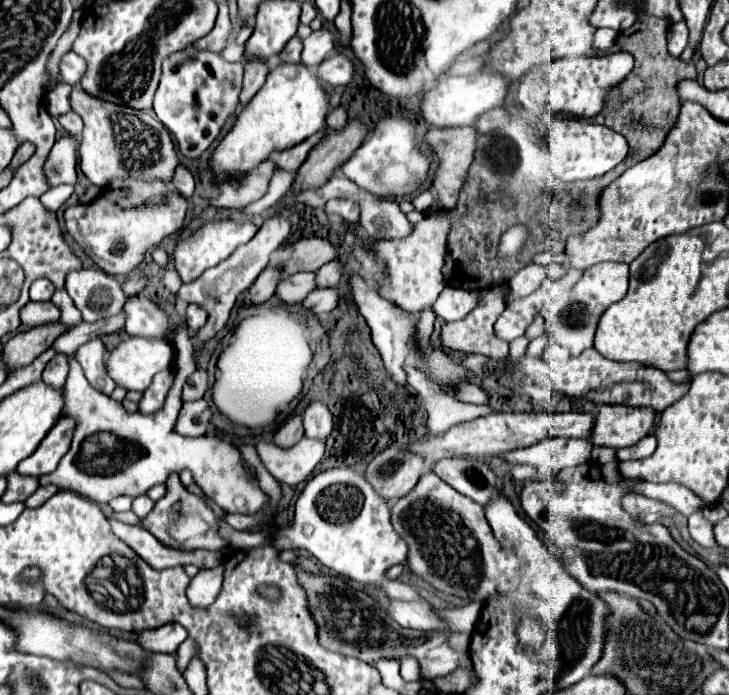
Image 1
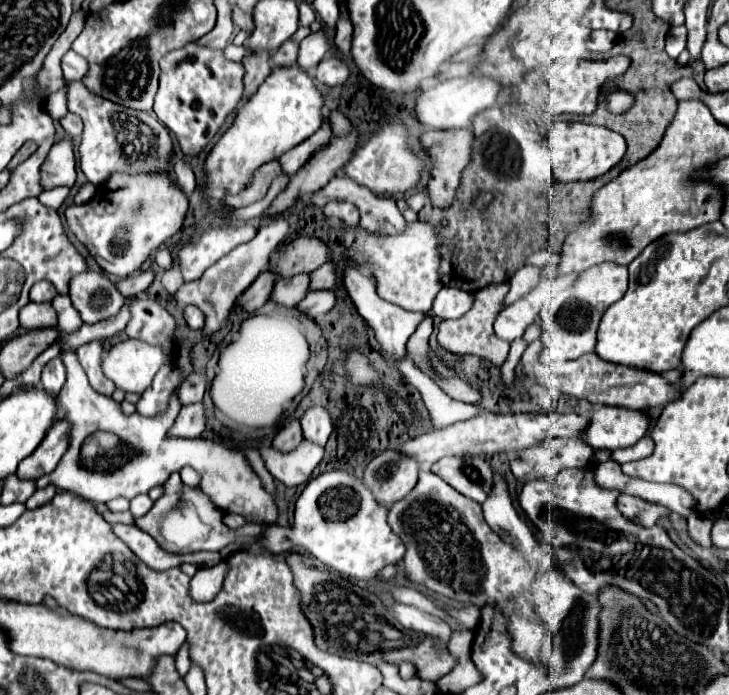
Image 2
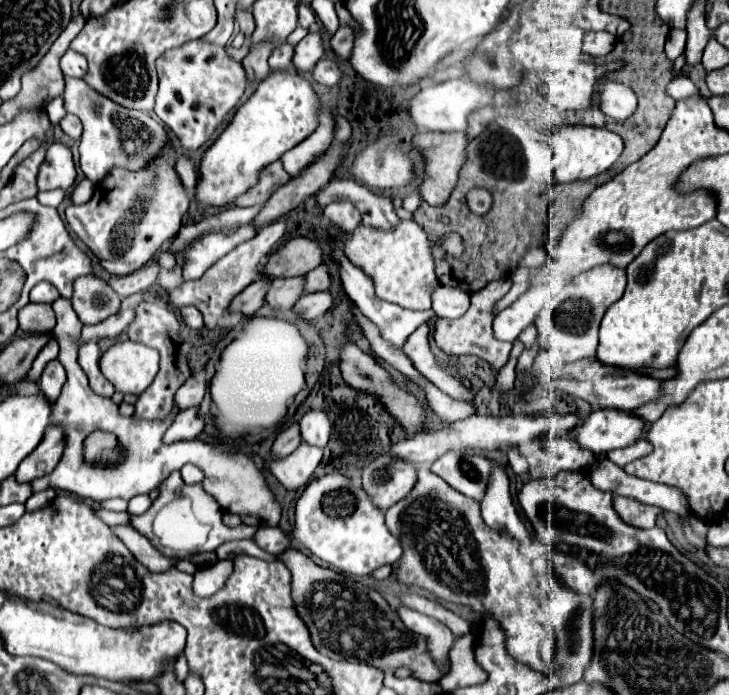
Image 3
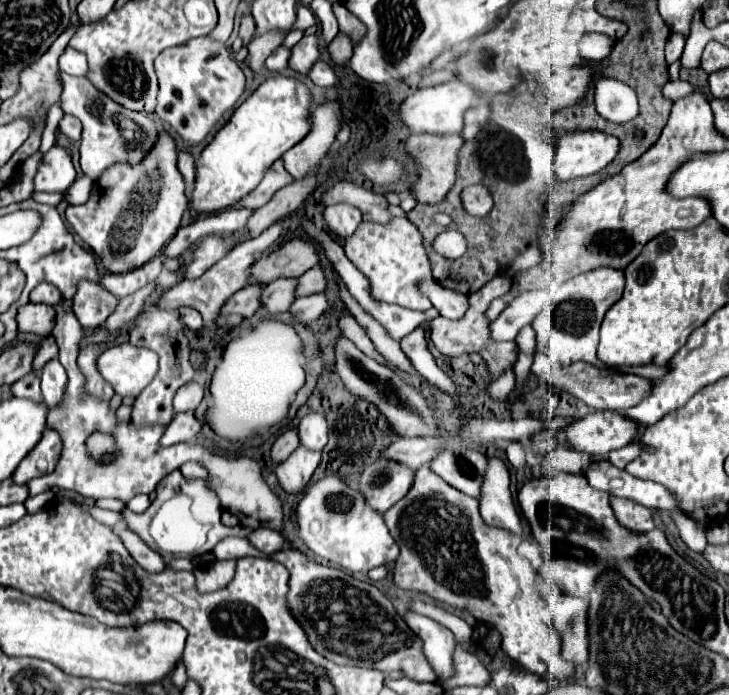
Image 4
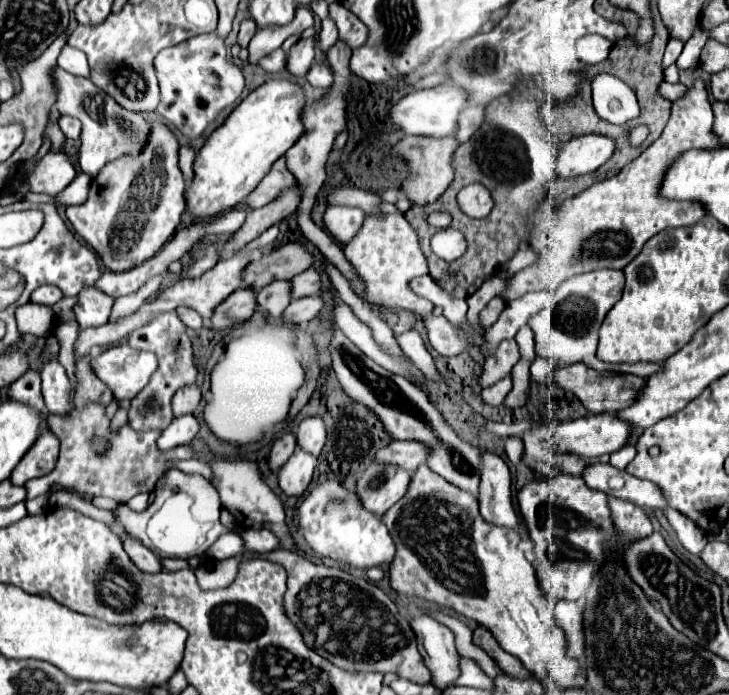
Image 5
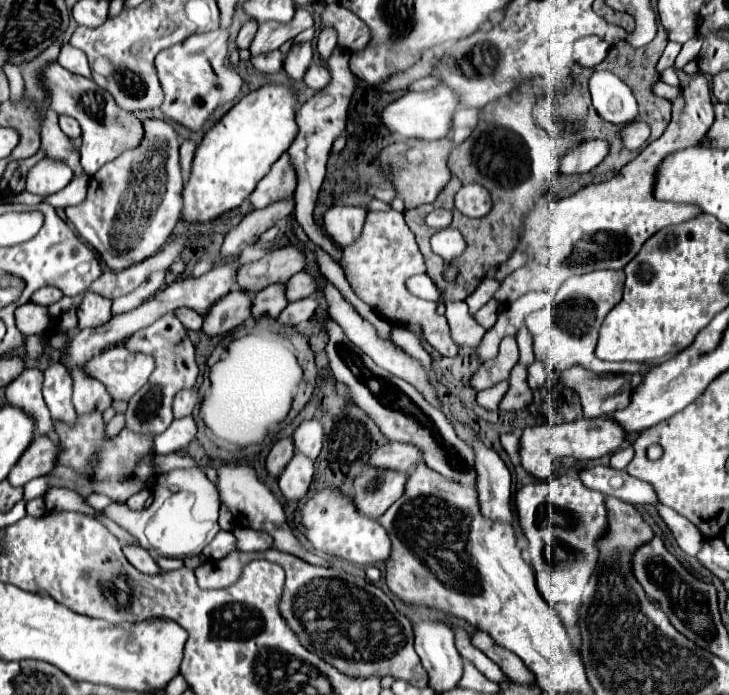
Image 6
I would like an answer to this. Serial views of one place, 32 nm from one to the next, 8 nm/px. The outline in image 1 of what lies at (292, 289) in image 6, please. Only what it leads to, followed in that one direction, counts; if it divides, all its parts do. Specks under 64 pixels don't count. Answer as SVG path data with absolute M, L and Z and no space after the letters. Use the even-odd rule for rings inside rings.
M340 260L324 264L324 268L320 268L316 272L318 288L336 288L340 284L342 276L344 276L344 264Z

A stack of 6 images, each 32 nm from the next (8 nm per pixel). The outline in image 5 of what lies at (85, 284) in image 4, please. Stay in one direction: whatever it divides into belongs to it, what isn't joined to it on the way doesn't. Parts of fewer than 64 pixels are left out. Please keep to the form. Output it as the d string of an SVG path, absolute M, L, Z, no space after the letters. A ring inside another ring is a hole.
M84 286L76 298L78 302L74 306L74 314L80 328L106 324L116 302L112 296L106 296L106 292L100 292L96 286Z

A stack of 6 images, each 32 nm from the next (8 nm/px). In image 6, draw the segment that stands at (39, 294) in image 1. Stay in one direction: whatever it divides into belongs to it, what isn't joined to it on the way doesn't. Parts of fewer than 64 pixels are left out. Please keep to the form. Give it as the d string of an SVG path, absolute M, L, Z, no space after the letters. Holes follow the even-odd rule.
M44 286L44 288L40 288L40 290L36 290L36 292L32 294L32 302L40 304L40 306L52 306L52 304L58 302L62 296L64 296L64 294L62 294L58 288L54 288L54 286Z

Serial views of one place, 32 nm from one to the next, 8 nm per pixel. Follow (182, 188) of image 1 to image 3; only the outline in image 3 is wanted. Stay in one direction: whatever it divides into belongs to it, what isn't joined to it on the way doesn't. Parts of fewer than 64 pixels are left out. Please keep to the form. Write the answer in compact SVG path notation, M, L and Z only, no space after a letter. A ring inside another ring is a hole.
M180 156L176 160L176 172L178 172L178 178L180 178L182 186L192 192L196 188L196 172L194 172L192 162L186 156Z

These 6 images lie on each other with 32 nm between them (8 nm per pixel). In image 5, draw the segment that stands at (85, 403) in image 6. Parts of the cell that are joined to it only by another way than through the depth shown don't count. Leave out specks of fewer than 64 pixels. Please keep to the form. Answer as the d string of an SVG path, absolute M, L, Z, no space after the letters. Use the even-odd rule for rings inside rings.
M90 354L76 362L76 374L80 376L80 400L100 400L100 404L108 404L112 400L112 390L96 376L90 362Z

